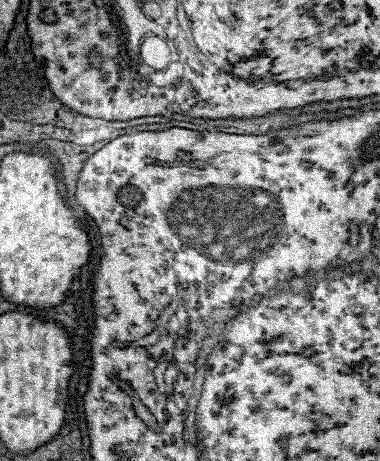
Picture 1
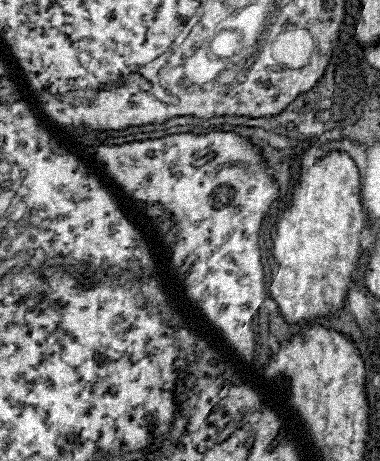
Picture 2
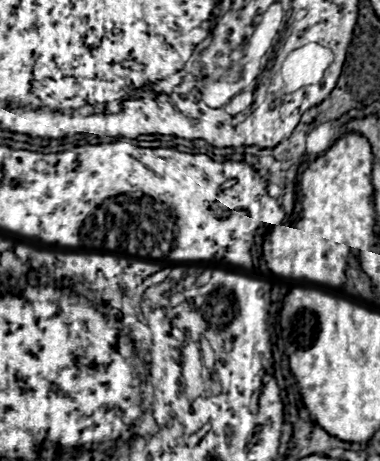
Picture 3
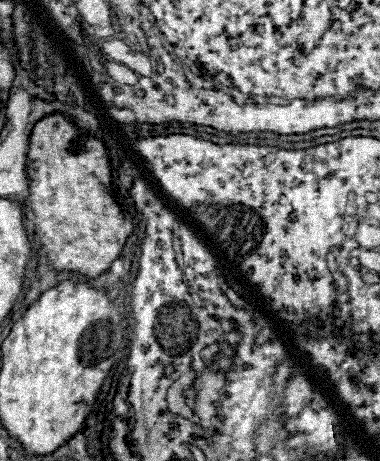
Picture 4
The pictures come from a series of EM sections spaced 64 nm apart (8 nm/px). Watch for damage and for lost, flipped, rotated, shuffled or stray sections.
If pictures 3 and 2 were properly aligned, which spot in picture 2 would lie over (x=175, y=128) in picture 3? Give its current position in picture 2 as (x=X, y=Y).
(x=153, y=117)

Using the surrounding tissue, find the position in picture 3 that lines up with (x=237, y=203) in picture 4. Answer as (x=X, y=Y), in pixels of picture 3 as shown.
(x=112, y=200)

